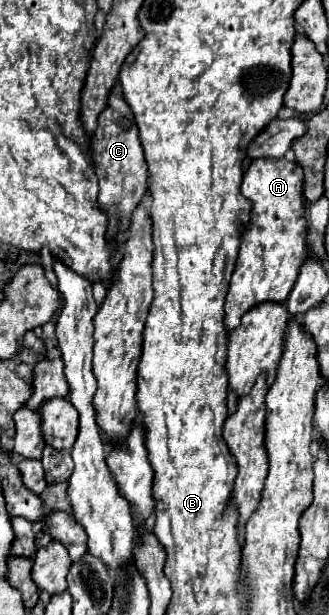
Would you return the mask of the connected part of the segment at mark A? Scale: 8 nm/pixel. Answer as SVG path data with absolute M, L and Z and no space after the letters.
M297 117L291 119L275 119L265 131L249 145L247 155L255 159L245 171L245 179L241 185L241 193L253 203L251 223L241 237L237 267L231 277L229 295L225 301L225 325L227 329L235 329L251 307L263 301L287 301L295 277L299 275L303 259L309 257L307 246L307 221L303 198L304 174L299 163L279 159L291 149L291 143L307 133L307 123Z

